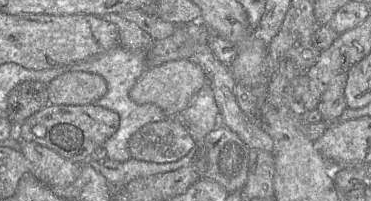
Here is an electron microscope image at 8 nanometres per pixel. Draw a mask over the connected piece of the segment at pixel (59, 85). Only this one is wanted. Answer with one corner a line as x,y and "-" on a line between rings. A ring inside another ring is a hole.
68,72
48,83
49,104
53,105
95,104
106,92
104,78
87,72

